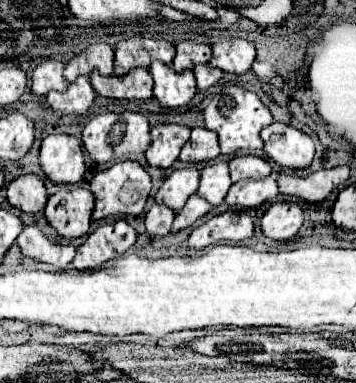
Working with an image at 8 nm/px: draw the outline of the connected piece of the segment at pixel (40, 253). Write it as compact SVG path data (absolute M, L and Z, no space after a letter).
M36 224L24 226L16 242L22 248L24 256L34 258L38 262L46 262L56 270L68 270L76 252L72 244L58 244L46 234L42 234L42 230Z

